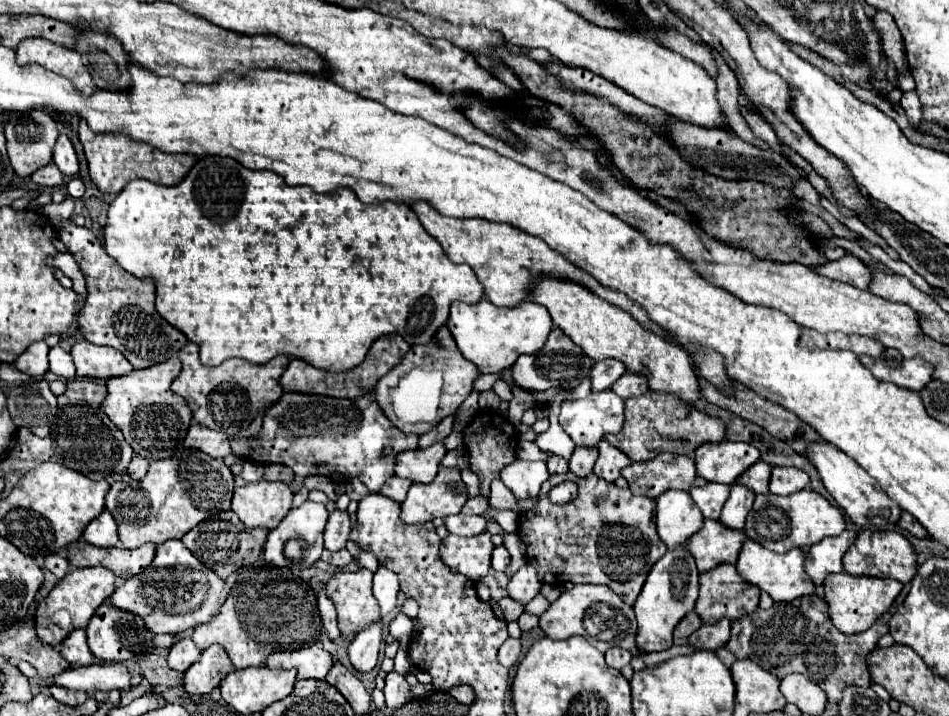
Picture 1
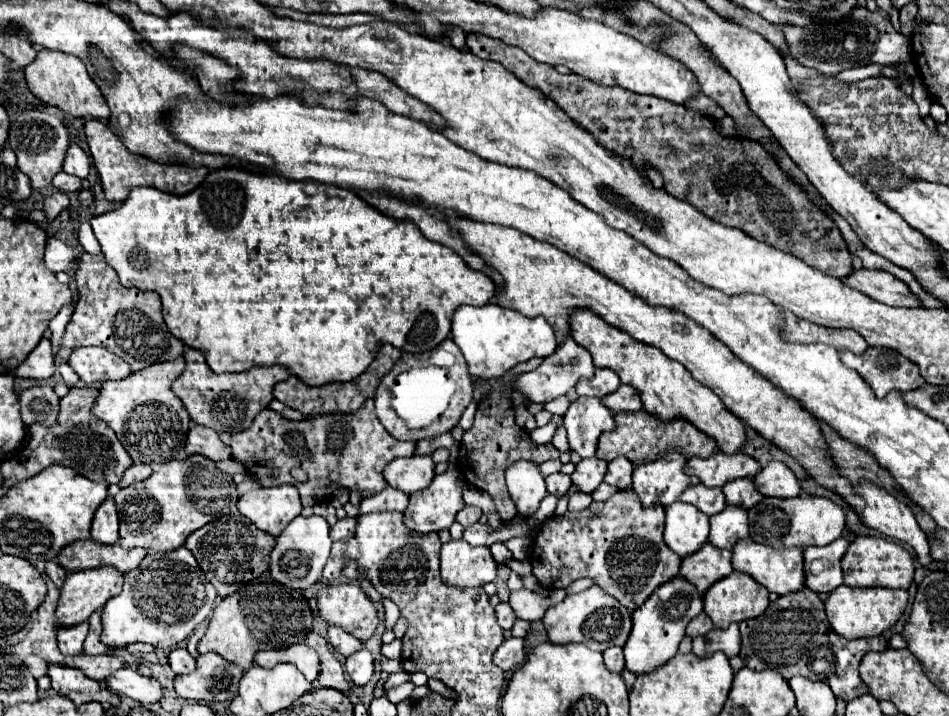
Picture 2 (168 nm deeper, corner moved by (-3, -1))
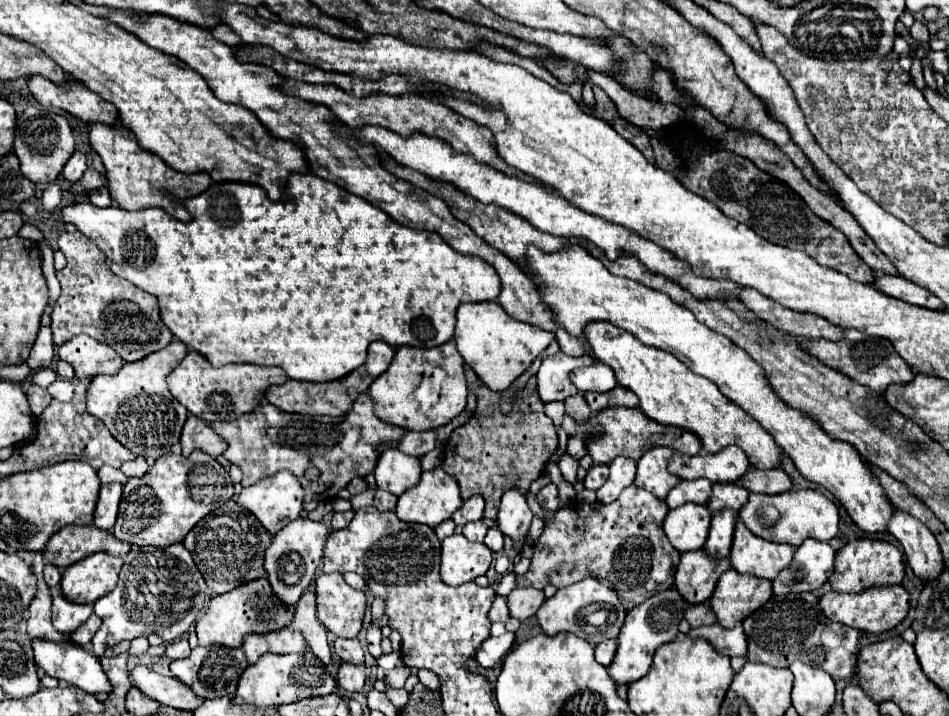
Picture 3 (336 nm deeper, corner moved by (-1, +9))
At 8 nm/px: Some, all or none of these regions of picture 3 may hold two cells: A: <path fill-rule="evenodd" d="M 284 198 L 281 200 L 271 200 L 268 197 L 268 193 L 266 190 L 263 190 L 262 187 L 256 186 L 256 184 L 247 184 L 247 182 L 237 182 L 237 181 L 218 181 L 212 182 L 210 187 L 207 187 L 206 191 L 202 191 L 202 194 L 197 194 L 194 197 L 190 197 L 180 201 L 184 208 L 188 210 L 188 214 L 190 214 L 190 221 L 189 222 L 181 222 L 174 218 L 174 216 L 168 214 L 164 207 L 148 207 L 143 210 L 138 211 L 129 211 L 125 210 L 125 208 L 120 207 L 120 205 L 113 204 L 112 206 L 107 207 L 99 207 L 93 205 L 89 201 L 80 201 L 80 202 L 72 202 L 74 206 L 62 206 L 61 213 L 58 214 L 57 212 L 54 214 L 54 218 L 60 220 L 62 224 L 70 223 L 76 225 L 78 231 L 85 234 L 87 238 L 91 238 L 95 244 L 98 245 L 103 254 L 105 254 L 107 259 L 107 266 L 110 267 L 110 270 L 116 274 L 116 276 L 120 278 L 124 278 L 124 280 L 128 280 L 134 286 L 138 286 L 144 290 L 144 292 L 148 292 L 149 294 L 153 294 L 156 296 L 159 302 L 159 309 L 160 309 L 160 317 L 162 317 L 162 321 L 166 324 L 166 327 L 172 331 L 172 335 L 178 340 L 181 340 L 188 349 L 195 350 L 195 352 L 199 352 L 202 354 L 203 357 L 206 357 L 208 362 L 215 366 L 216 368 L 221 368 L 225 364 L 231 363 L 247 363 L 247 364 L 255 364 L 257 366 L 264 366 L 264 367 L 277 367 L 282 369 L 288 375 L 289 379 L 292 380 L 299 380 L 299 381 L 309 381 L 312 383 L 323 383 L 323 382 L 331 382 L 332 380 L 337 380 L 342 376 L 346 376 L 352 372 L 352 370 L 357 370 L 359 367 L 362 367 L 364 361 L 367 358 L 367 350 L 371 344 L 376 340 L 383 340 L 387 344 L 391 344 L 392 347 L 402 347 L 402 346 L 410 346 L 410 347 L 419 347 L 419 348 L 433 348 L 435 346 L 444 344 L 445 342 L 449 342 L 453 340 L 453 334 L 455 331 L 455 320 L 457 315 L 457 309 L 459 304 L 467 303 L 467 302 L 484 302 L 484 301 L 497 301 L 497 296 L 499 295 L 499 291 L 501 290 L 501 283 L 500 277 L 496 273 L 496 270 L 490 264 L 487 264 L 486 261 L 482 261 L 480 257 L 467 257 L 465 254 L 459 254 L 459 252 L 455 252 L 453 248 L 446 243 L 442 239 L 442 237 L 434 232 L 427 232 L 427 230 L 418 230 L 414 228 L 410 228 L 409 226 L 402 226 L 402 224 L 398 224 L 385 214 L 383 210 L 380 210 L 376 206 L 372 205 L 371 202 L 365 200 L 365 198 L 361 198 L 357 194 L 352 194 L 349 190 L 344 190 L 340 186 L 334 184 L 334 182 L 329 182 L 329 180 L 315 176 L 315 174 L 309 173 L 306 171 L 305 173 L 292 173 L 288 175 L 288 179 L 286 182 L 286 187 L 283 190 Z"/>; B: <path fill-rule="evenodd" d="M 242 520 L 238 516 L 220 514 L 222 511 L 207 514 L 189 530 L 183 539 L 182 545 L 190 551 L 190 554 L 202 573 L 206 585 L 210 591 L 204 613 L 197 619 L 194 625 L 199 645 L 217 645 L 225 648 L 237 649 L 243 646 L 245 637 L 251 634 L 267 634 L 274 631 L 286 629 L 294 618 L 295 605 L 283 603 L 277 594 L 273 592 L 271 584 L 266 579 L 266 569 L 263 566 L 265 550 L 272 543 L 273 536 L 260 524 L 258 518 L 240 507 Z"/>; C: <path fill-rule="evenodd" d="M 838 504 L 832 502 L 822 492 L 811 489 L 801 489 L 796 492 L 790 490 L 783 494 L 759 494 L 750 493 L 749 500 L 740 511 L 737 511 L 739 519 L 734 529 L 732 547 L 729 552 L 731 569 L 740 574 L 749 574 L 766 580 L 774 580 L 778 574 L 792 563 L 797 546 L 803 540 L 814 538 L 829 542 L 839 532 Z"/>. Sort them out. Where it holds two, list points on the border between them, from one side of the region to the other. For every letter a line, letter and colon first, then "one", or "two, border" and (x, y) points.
A: one
B: two, border (265, 578), (250, 580), (228, 591), (212, 594)
C: two, border (738, 519), (755, 535), (769, 541), (789, 543), (796, 547)

